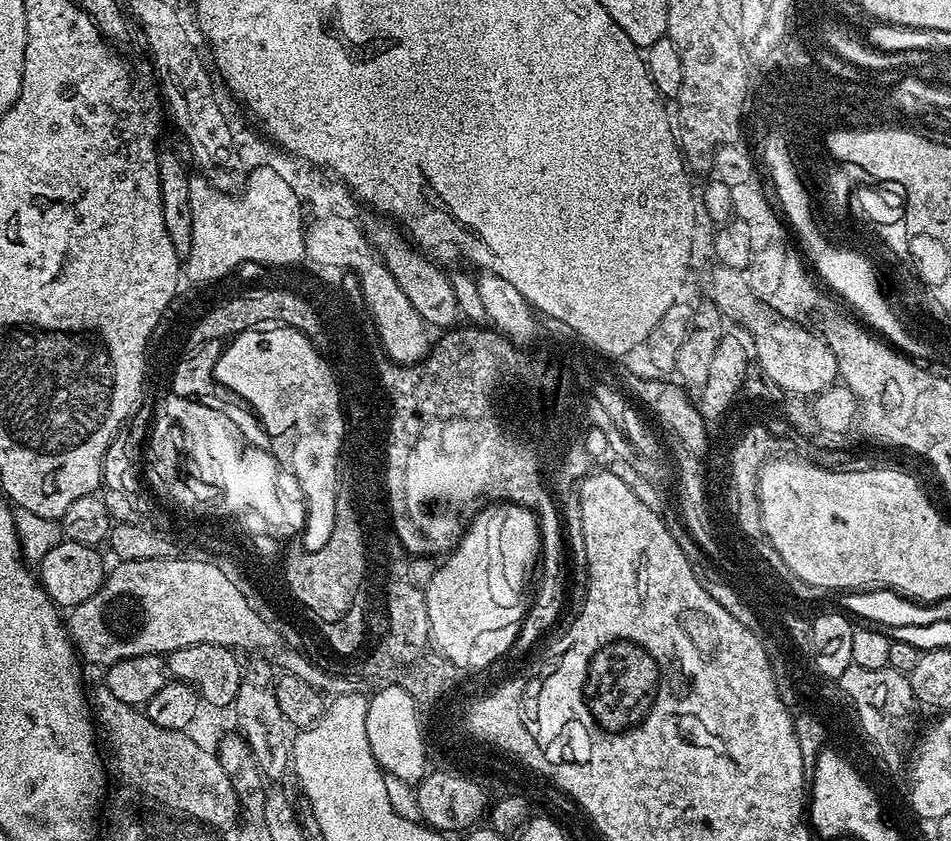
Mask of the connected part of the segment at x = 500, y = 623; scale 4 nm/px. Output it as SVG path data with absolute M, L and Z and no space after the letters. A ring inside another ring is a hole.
M492 502L487 506L489 508L481 507L481 512L477 511L471 517L464 535L443 557L444 565L427 577L427 585L423 589L432 643L441 656L465 673L488 668L499 656L513 651L516 635L530 607L529 601L524 601L528 575L537 571L542 556L540 523L535 512L511 502Z

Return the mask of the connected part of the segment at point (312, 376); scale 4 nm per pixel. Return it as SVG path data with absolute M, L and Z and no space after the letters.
M264 326L259 330L243 332L237 336L231 337L230 343L223 349L221 357L218 358L216 366L217 382L222 386L228 387L235 394L240 395L247 402L249 409L258 417L259 423L265 432L288 432L292 427L296 427L296 465L294 471L298 482L302 482L302 496L304 498L304 506L308 509L308 517L304 520L304 530L302 533L303 551L313 552L314 550L322 550L322 546L326 546L326 542L330 542L330 534L335 526L335 506L336 506L336 488L338 481L338 461L341 459L342 445L345 443L346 437L346 413L342 407L341 389L338 387L337 377L332 377L332 372L328 369L326 361L320 357L320 352L316 349L317 345L309 340L307 336L303 336L298 330L293 328L285 328L283 326Z

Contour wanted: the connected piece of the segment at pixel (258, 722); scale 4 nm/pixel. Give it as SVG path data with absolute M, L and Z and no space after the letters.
M252 658L249 664L247 661L243 665L242 682L238 686L238 698L234 705L236 724L240 727L237 728L239 735L243 736L250 746L254 762L260 767L261 774L269 781L280 780L290 772L294 739L294 727L292 728L291 724L293 721L286 714L282 714L274 676L272 678L273 665L267 659L266 661L256 659L260 658Z

